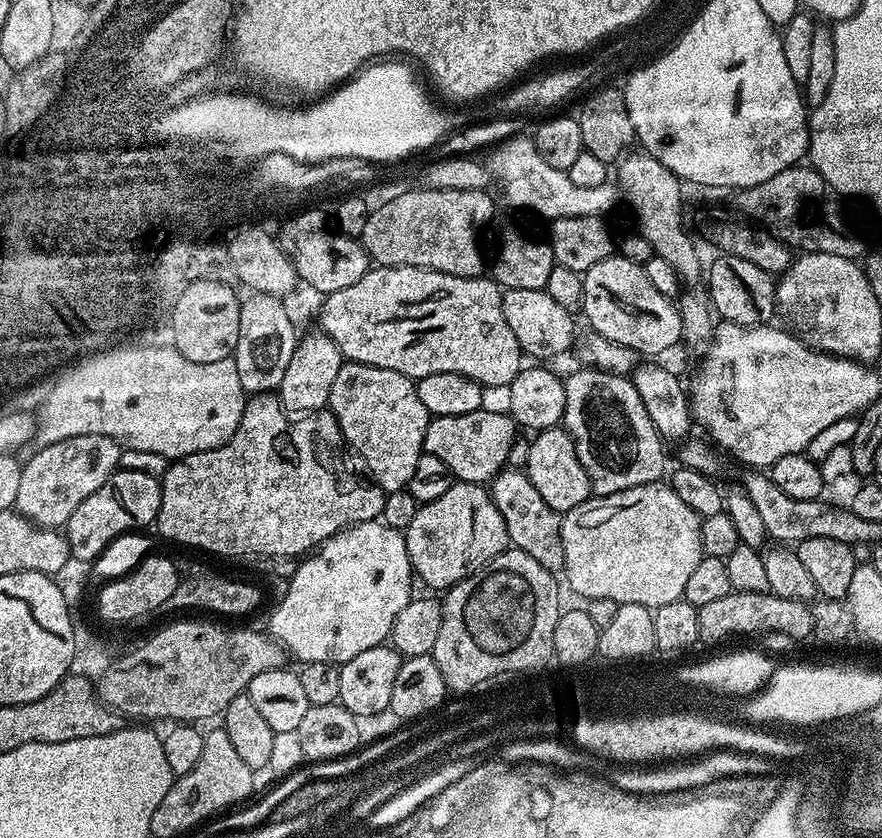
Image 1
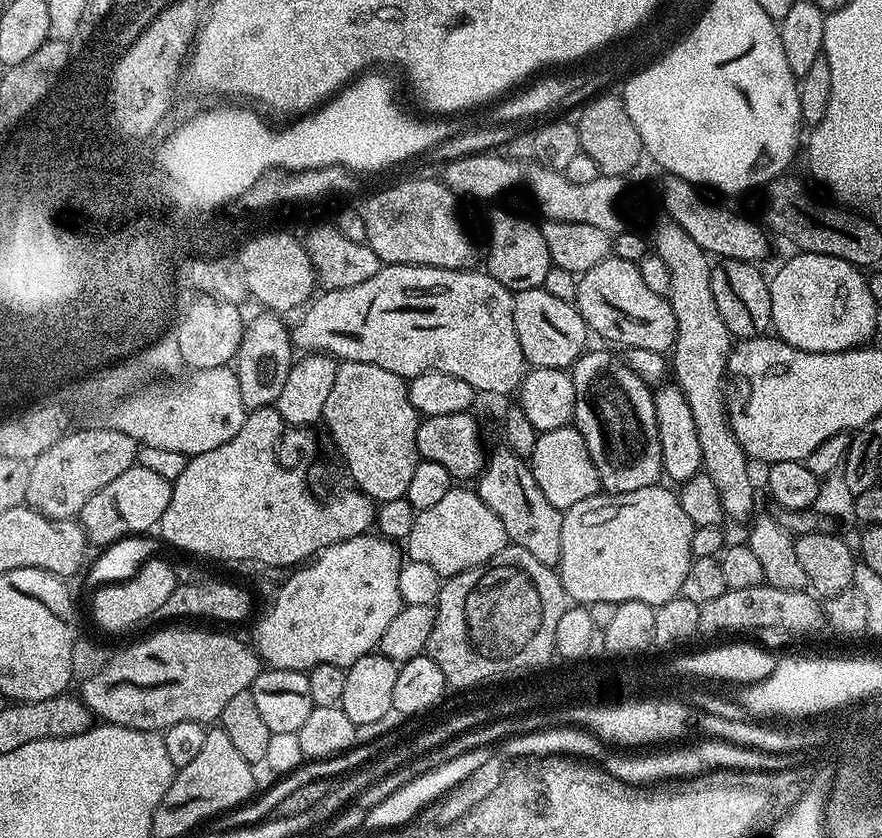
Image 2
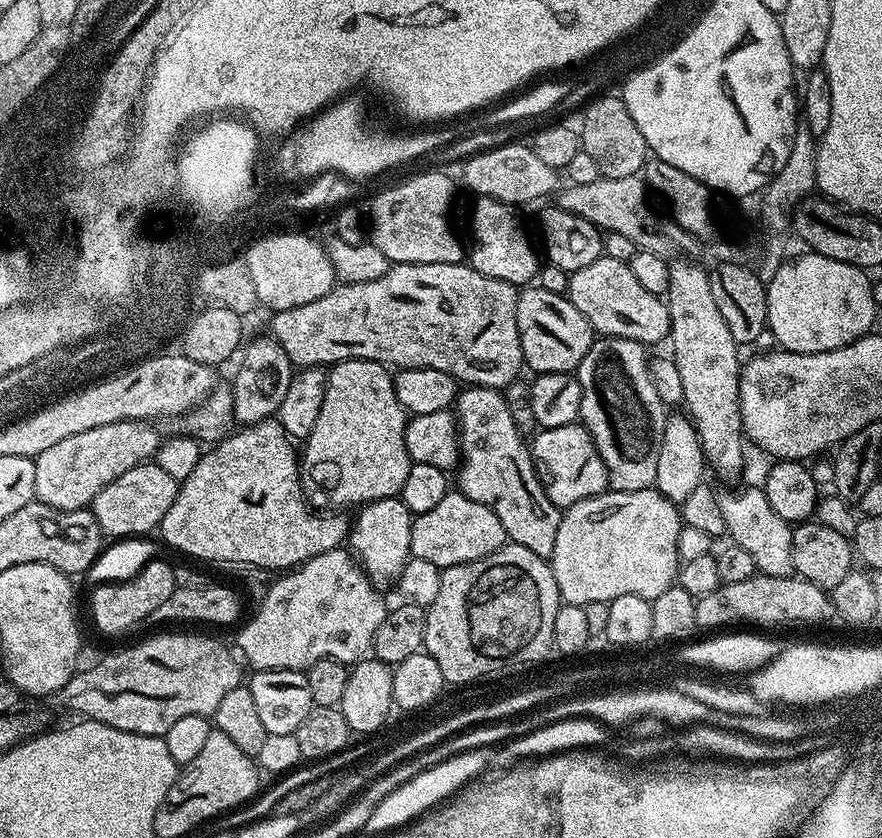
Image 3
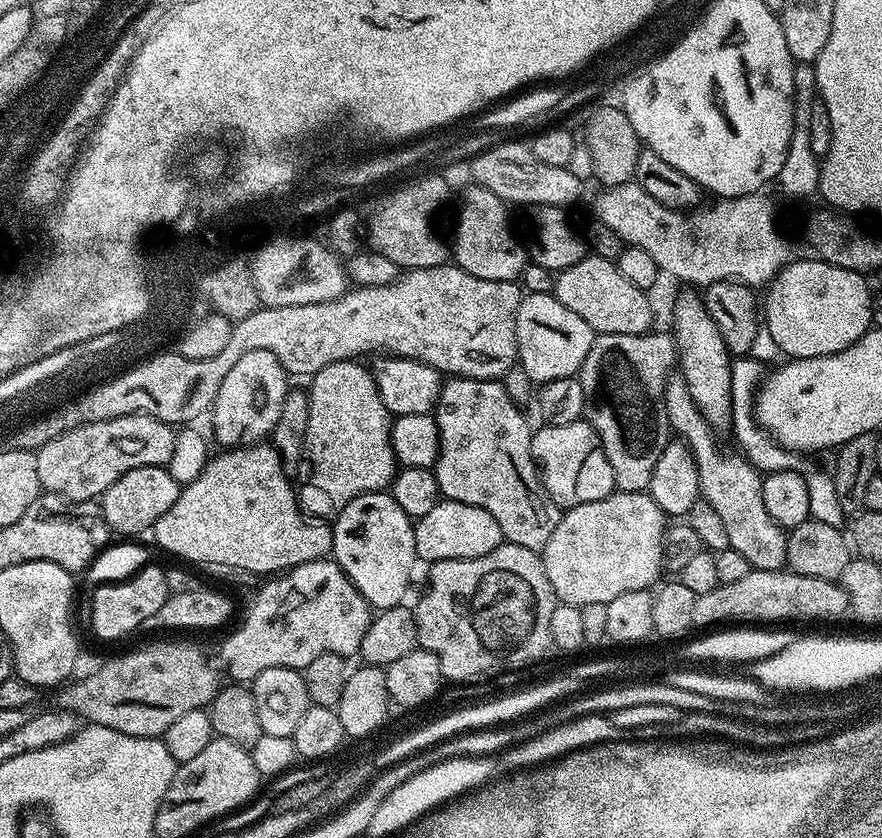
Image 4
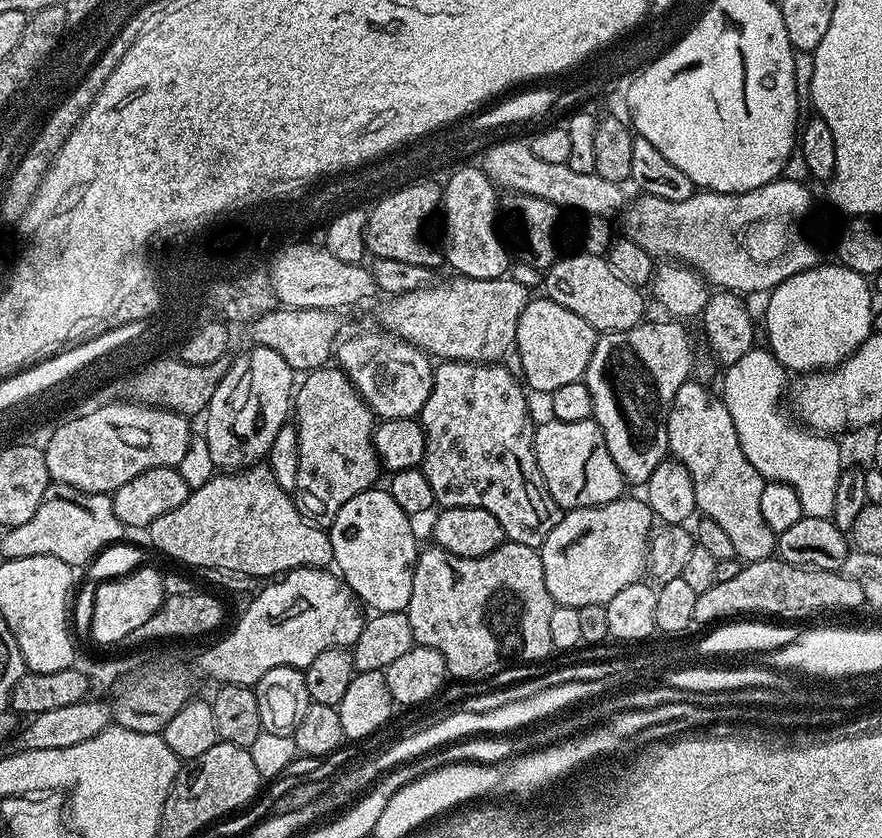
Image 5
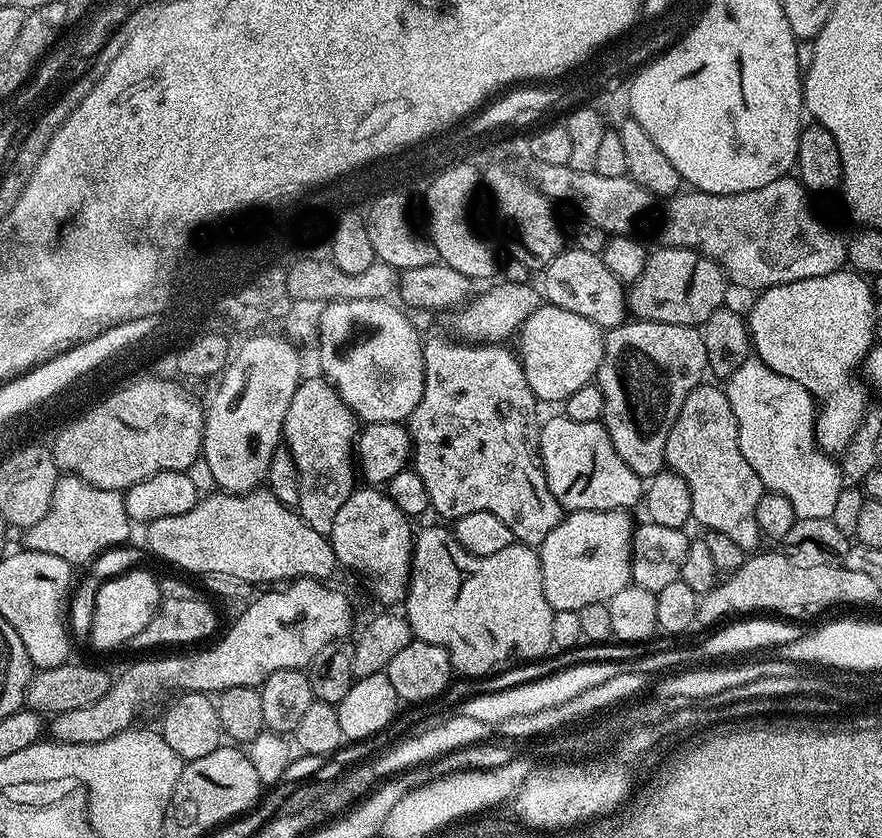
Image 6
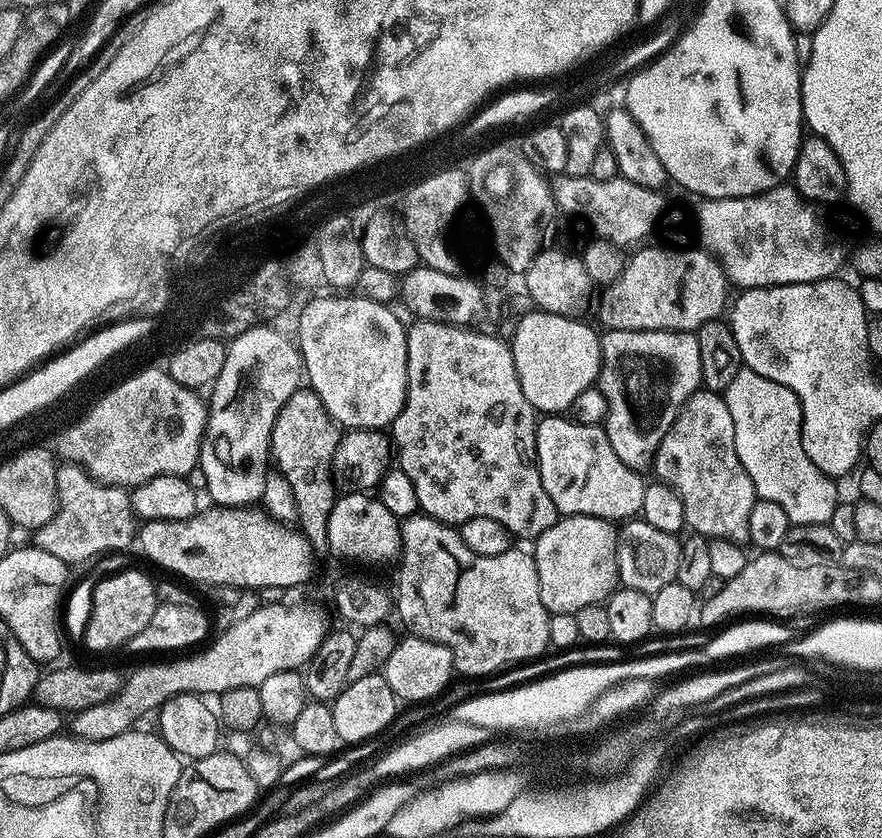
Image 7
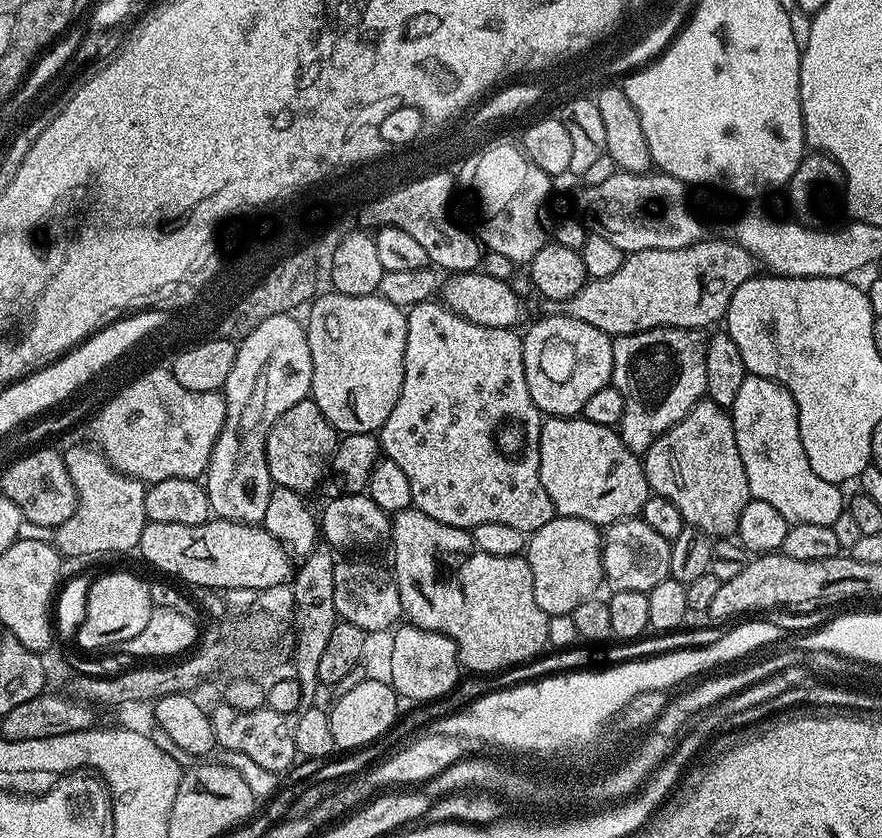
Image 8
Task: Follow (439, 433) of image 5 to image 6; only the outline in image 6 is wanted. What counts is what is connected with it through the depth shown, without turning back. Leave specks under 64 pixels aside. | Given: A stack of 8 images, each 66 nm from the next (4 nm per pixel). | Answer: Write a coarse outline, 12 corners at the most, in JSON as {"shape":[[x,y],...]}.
{"shape":[[423,341],[411,471],[539,546],[562,509],[508,346]]}

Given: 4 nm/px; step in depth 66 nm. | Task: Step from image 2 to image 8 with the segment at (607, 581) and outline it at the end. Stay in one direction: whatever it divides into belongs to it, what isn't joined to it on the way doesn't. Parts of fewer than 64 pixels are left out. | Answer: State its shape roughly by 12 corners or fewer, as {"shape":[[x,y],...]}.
{"shape":[[553,515],[527,537],[534,598],[567,616],[605,583],[602,532]]}

